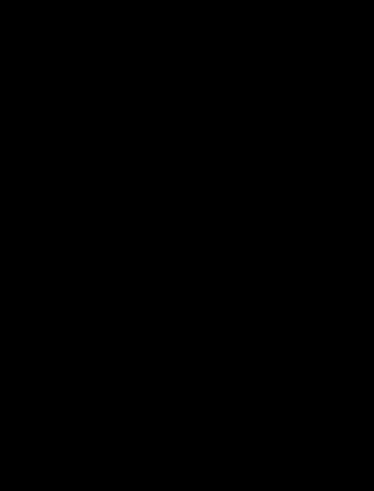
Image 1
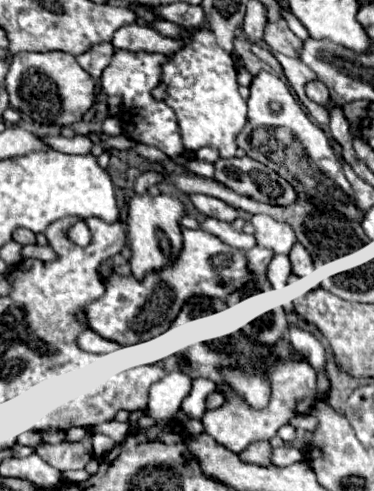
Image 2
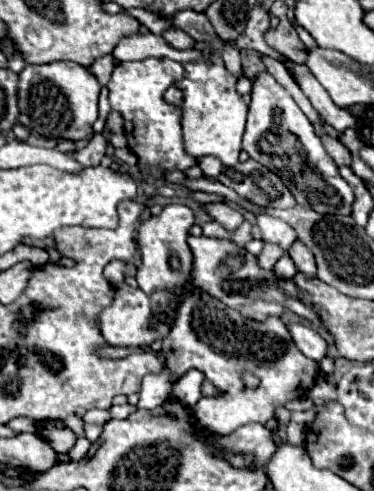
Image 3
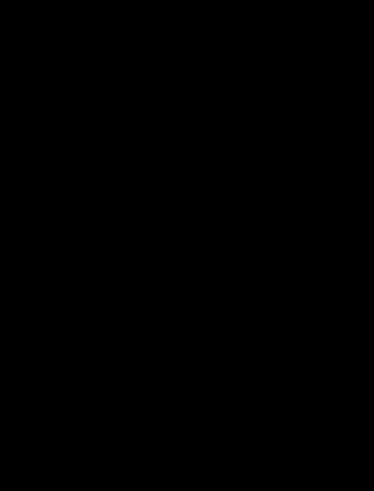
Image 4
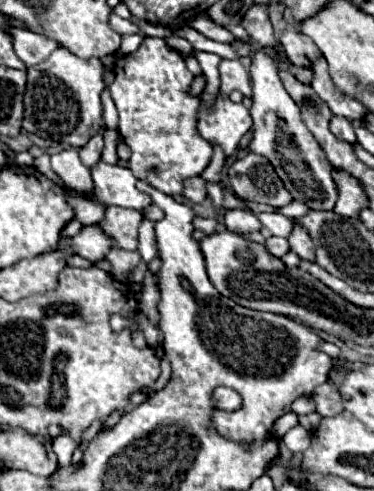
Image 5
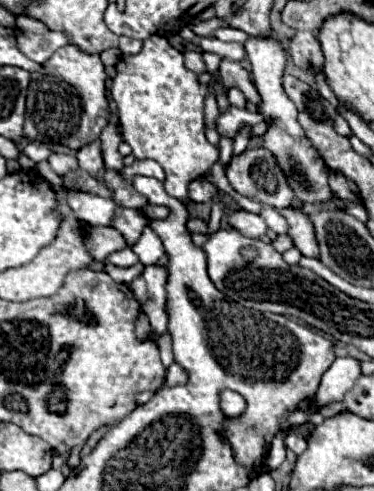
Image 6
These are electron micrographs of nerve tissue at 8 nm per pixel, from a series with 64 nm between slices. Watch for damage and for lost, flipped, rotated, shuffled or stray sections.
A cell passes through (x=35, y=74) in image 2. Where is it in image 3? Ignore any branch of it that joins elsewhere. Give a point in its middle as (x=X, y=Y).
(x=60, y=100)

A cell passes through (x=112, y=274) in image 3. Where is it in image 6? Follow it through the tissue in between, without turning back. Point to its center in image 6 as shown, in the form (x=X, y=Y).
(x=125, y=258)

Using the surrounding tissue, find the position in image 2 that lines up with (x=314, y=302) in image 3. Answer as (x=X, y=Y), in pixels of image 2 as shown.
(x=317, y=308)

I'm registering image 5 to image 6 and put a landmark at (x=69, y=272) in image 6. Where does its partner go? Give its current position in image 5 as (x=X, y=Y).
(x=69, y=272)

